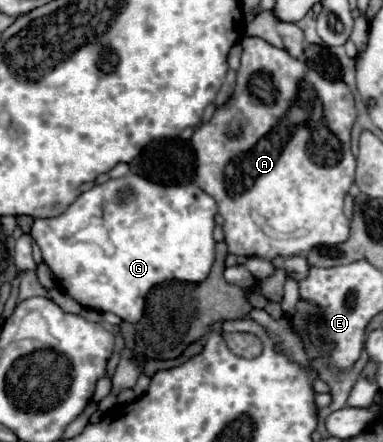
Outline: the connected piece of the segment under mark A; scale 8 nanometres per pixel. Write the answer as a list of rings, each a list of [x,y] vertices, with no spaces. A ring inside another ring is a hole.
[[[242,38],[240,44],[244,52],[234,94],[192,136],[198,164],[196,186],[216,200],[224,216],[228,252],[272,260],[276,256],[296,256],[314,246],[344,242],[350,222],[342,206],[356,170],[356,160],[350,152],[350,130],[356,122],[352,90],[342,80],[332,82],[318,76],[306,62],[270,46],[262,38]],[[324,124],[340,142],[324,142]]]

